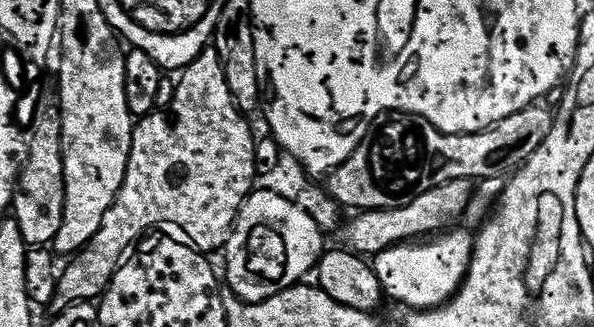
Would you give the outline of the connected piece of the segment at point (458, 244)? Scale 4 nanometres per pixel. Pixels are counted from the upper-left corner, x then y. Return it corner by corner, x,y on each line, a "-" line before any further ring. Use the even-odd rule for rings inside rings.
454,229
438,238
421,243
401,243
373,256
372,266
383,294
410,307
430,310
441,307
459,290
474,255
475,234

